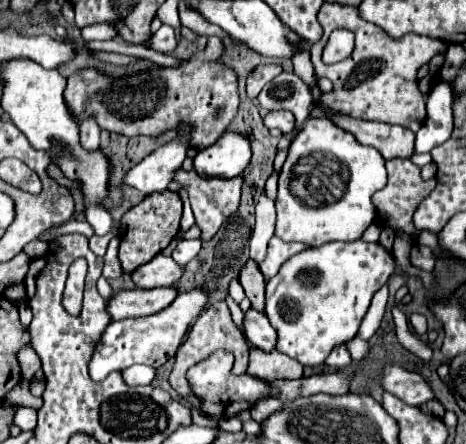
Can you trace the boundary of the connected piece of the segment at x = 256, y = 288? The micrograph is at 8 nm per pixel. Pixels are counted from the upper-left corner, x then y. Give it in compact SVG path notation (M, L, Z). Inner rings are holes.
M248 261L240 271L240 285L252 303L252 309L264 313L264 275L254 261Z

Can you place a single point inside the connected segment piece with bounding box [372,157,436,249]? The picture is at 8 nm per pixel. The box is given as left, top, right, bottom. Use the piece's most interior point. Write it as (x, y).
(398, 200)

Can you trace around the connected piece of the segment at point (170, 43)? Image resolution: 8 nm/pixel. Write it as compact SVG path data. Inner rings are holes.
M162 25L150 39L148 49L160 51L160 53L172 53L176 49L176 39L174 39L174 29L168 25Z

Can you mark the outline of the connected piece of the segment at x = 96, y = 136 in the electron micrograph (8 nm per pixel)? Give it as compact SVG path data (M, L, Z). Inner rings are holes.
M86 119L80 125L80 145L88 151L96 151L100 147L100 127L94 119Z

